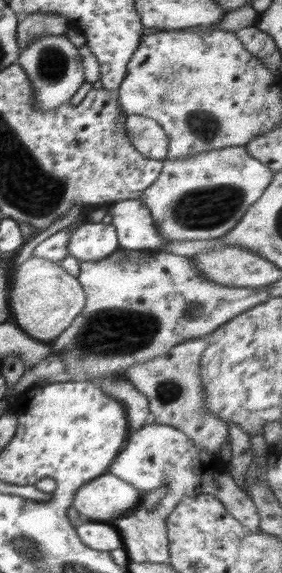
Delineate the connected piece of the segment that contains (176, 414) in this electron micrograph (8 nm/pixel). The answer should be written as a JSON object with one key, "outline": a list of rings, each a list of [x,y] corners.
{"outline":[[[205,335],[199,338],[184,340],[173,346],[168,353],[157,355],[155,358],[151,358],[151,360],[142,362],[142,364],[131,363],[130,369],[125,370],[125,380],[134,384],[134,387],[139,392],[147,396],[153,422],[178,428],[188,436],[188,439],[194,442],[194,445],[209,451],[212,457],[217,457],[218,451],[221,450],[221,446],[227,440],[228,432],[224,420],[215,416],[207,408],[206,392],[203,391],[203,381],[201,380],[201,374],[199,374],[199,371],[201,371],[200,362],[202,354],[209,344],[209,339],[208,335]]]}

